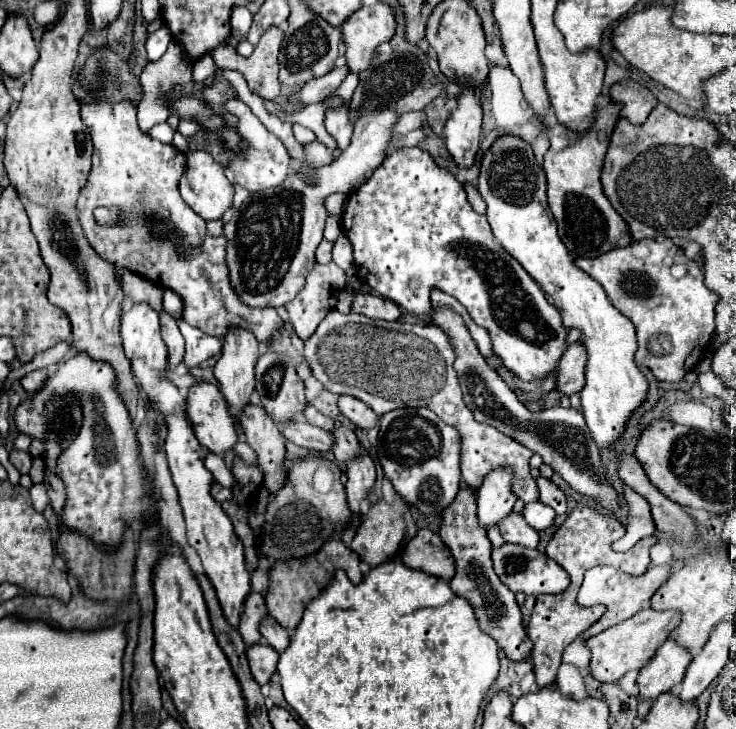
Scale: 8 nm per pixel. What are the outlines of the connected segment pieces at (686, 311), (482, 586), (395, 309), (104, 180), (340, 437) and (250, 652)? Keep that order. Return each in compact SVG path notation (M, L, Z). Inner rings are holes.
M637 240L633 244L629 244L627 248L613 248L597 258L577 258L575 264L587 272L591 278L595 278L607 292L607 298L611 300L611 304L623 314L627 316L637 330L637 352L635 352L635 364L637 366L645 366L653 372L655 378L665 380L665 382L677 382L681 380L687 372L691 372L697 362L701 360L703 352L707 350L711 336L715 332L715 308L717 308L717 294L713 294L705 284L703 284L703 270L693 262L687 260L681 252L681 248L673 246L669 240L665 242L655 242L655 240ZM639 278L645 278L645 282L649 284L649 290L645 294L639 294ZM663 332L669 336L673 350L665 356L653 356L647 350L647 342L653 334Z
M461 484L461 490L455 502L443 510L441 518L443 522L441 522L439 534L455 558L455 576L449 582L451 590L457 592L457 596L463 596L465 600L473 604L481 630L497 640L497 644L503 648L507 658L511 660L527 658L531 652L531 640L523 628L523 616L519 612L515 594L493 572L493 564L491 564L493 546L487 538L487 530L479 526L475 492L471 492L467 484Z
M355 292L353 312L363 314L367 318L387 320L387 322L395 322L403 314L395 302L389 302L387 298L381 298L377 294L363 294L363 292Z
M97 92L95 96L89 96L87 100L81 102L81 118L89 126L95 150L93 150L93 168L89 184L87 190L83 190L79 196L77 214L85 230L85 236L95 248L95 252L105 262L123 266L155 282L157 286L165 286L177 292L185 302L183 320L203 330L205 334L221 338L233 324L251 330L257 336L257 340L269 342L269 338L273 338L273 334L283 326L281 316L277 314L275 308L251 308L241 302L229 280L225 238L209 238L205 220L185 204L185 200L177 190L177 182L185 170L185 154L179 152L175 146L167 146L151 138L149 134L141 132L137 126L137 106L133 106L129 100L111 102ZM99 206L121 210L117 224L97 224L93 210Z
M333 428L333 454L339 462L347 462L361 452L359 440L351 428Z
M253 644L247 648L247 660L251 666L251 674L259 684L267 684L269 676L275 672L279 654L277 650L265 646L265 644Z

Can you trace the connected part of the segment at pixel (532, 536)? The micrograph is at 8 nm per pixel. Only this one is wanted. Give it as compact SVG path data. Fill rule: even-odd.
M511 512L507 514L501 522L499 522L499 530L501 530L501 536L505 542L511 542L511 544L521 544L521 546L527 546L527 548L537 548L537 542L539 542L539 534L537 530L533 530L521 512Z

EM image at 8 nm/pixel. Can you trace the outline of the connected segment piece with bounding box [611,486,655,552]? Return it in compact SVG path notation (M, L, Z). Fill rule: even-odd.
M625 486L623 488L623 500L627 504L627 526L625 526L625 536L613 542L615 552L625 552L629 550L639 538L645 538L655 532L655 524L651 518L651 510L645 498L641 498L633 488Z

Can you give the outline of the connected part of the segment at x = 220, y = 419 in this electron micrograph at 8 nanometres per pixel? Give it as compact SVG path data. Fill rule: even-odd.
M201 382L189 390L187 416L193 422L197 440L213 454L225 454L237 444L237 426L221 390Z

